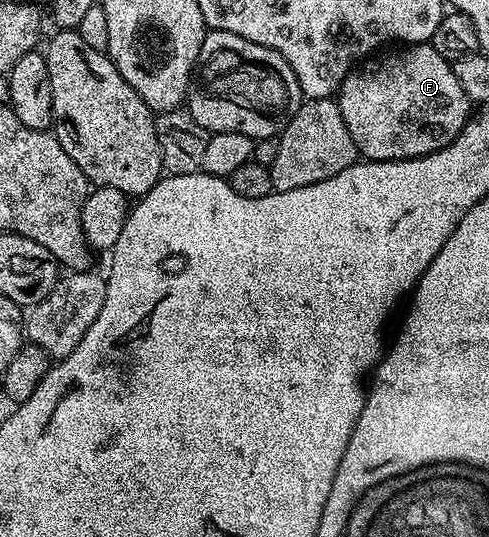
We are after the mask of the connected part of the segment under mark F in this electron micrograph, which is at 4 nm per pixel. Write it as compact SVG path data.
M415 43L403 48L398 52L394 52L388 56L384 56L374 62L367 61L358 69L351 71L346 75L345 80L339 86L336 95L338 107L341 110L341 116L344 117L344 124L348 127L348 132L352 135L352 140L356 144L359 153L367 161L398 161L400 159L420 158L424 155L438 151L442 147L446 147L448 143L463 130L472 114L472 104L464 93L464 88L460 88L460 82L456 79L453 65L444 60L434 46L429 43Z

